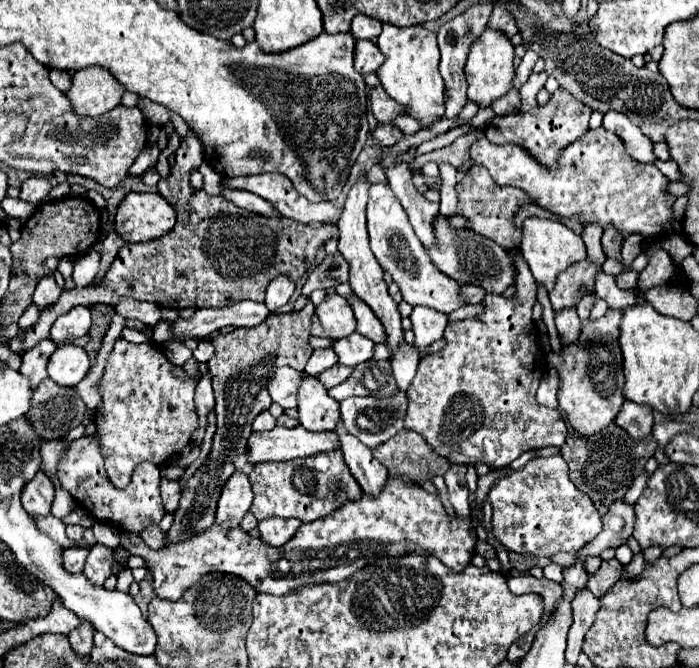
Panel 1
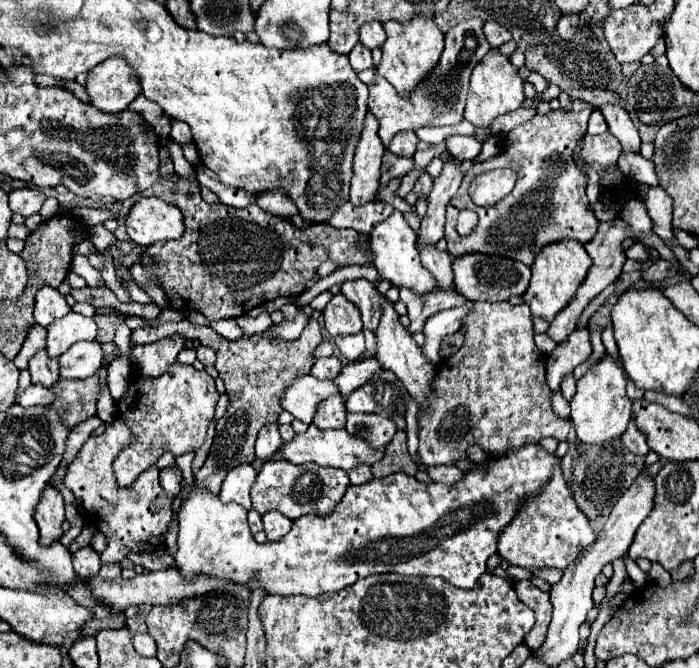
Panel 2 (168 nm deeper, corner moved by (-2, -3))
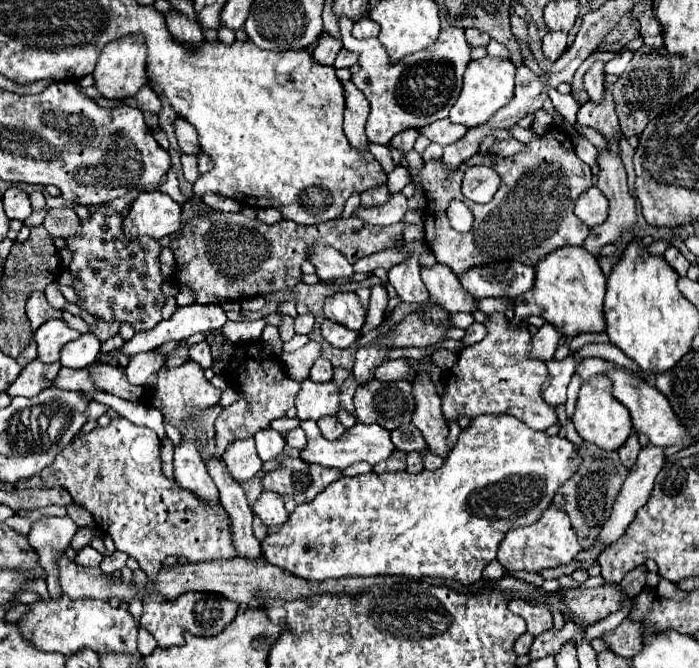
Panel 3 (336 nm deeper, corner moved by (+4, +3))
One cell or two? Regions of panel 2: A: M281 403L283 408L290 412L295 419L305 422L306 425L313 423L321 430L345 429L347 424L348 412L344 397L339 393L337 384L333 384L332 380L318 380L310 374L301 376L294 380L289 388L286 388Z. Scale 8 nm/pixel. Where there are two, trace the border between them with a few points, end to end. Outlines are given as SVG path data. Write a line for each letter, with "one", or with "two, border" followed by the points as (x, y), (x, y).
A: two, border (339, 393), (330, 395), (317, 406), (312, 419), (313, 422)

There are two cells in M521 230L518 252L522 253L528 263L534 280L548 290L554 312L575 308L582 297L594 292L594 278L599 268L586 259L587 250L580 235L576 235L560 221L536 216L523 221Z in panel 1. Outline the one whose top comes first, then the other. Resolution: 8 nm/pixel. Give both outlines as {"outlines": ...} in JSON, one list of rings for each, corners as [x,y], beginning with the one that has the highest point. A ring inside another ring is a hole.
{"outlines":[[[[532,216],[523,221],[521,230],[518,252],[522,253],[528,263],[534,280],[545,286],[548,292],[554,288],[558,273],[565,271],[571,264],[587,258],[582,237],[576,235],[570,227],[566,227],[560,221]]],[[[584,259],[558,273],[554,288],[549,292],[549,300],[554,312],[575,308],[582,297],[594,292],[594,278],[598,270],[595,264]]]]}

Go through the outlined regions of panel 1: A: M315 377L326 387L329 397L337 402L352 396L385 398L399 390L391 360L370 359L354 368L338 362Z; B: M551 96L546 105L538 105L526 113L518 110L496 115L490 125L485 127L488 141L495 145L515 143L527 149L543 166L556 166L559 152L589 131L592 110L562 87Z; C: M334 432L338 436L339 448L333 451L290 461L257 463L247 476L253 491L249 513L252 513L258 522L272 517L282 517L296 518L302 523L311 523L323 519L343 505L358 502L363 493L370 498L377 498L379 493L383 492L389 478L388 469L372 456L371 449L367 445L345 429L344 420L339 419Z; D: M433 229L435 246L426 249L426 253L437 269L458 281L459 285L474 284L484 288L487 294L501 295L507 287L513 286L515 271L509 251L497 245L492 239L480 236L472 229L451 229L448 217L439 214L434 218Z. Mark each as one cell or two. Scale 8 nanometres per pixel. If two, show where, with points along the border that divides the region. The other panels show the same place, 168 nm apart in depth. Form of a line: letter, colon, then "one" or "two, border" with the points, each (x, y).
A: two, border (353, 368), (343, 381), (327, 389)
B: one
C: two, border (340, 447), (345, 464), (363, 492)
D: one

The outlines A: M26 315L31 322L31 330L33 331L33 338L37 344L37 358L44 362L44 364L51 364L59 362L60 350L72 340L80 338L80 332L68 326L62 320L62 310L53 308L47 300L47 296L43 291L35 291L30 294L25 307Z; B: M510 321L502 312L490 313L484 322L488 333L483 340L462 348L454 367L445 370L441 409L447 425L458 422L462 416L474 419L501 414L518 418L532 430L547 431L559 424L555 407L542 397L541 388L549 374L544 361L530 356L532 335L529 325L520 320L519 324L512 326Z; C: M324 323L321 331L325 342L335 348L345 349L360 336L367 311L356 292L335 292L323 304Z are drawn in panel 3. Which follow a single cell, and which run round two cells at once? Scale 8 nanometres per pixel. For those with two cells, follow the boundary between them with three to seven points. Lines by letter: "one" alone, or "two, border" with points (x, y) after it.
A: two, border (61, 318), (48, 319), (33, 331)
B: one
C: two, border (325, 319), (341, 323), (359, 333)

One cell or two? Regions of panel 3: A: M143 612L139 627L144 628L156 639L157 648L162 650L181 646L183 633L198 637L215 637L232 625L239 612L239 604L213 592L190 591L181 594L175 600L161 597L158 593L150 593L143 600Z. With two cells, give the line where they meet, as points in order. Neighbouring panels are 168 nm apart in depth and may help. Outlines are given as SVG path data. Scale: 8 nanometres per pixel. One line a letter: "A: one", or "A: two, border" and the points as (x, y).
A: one

